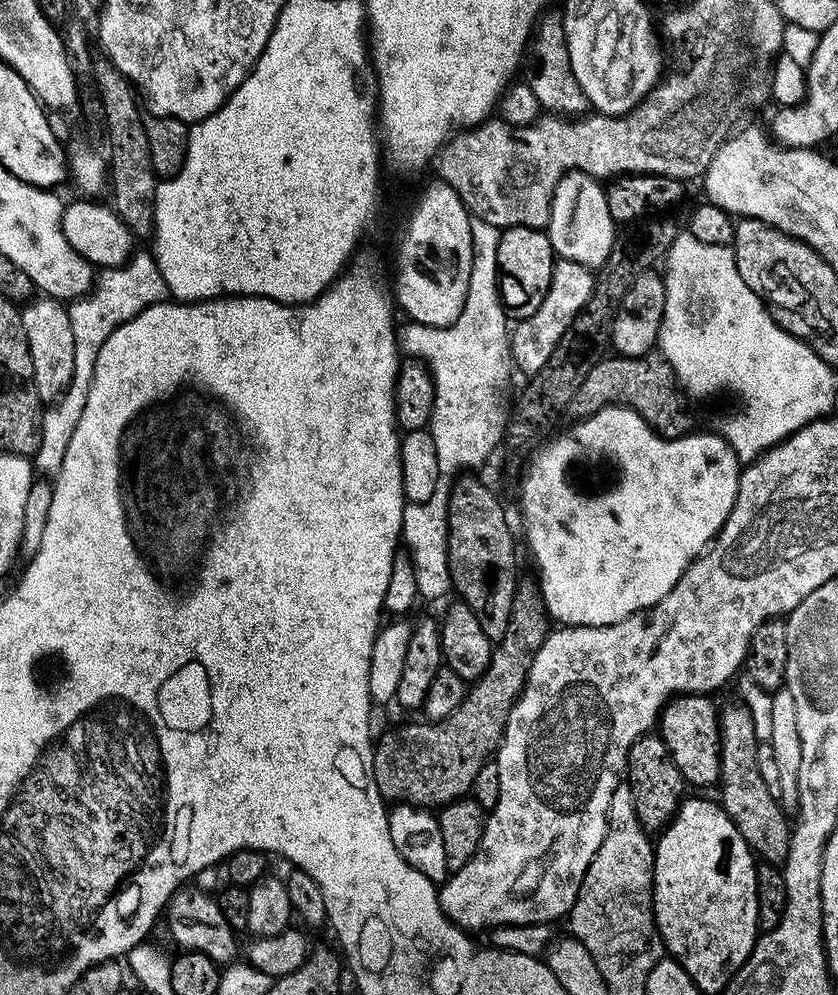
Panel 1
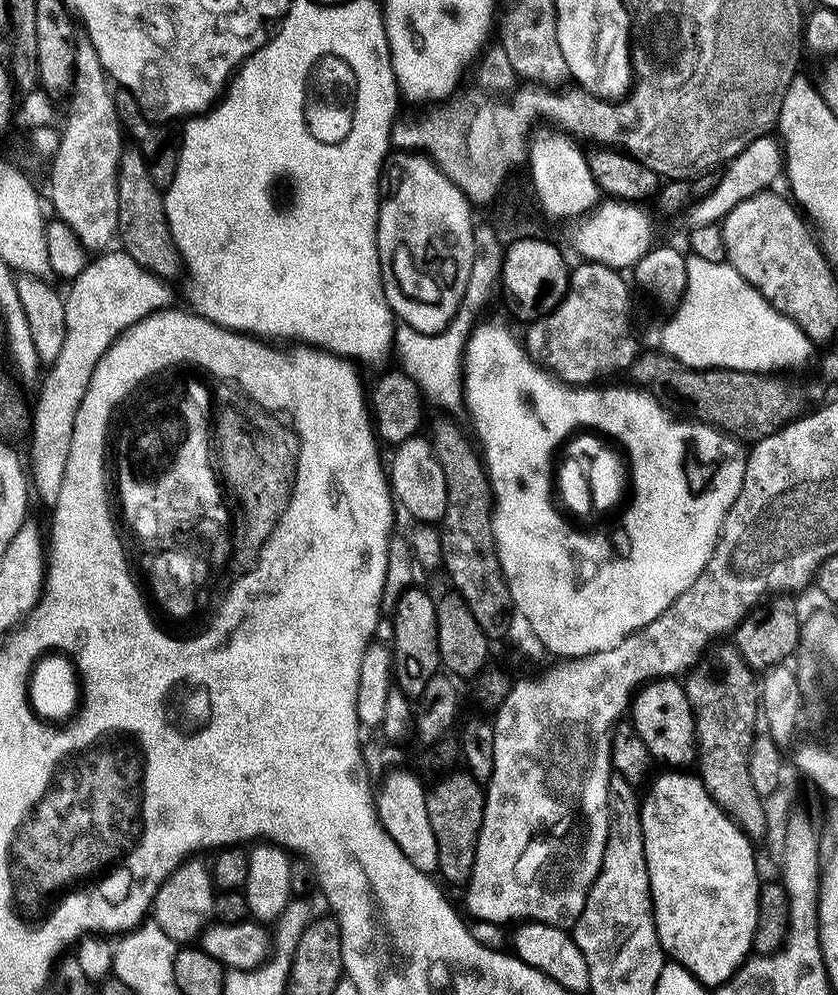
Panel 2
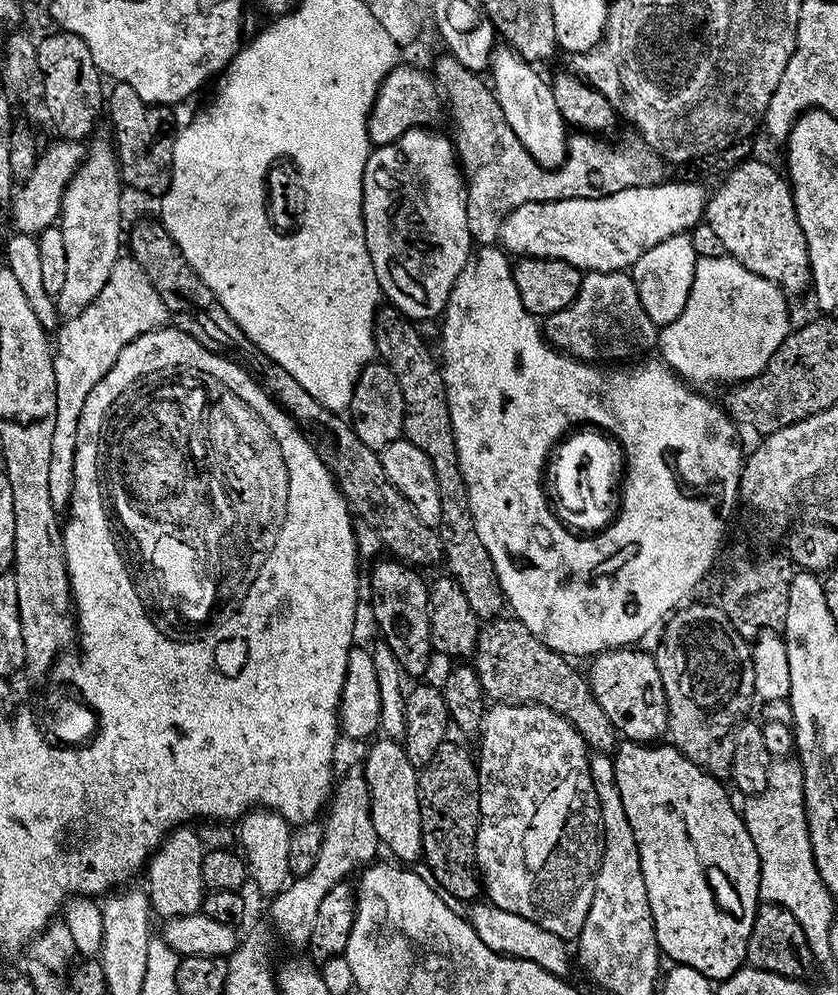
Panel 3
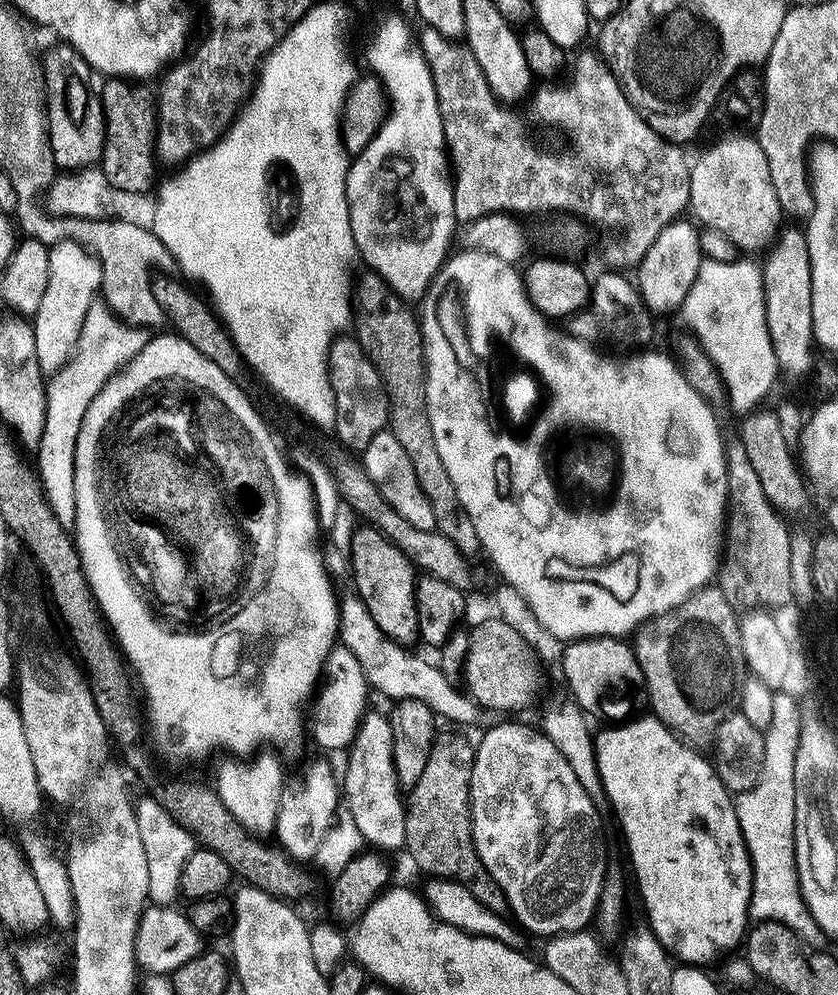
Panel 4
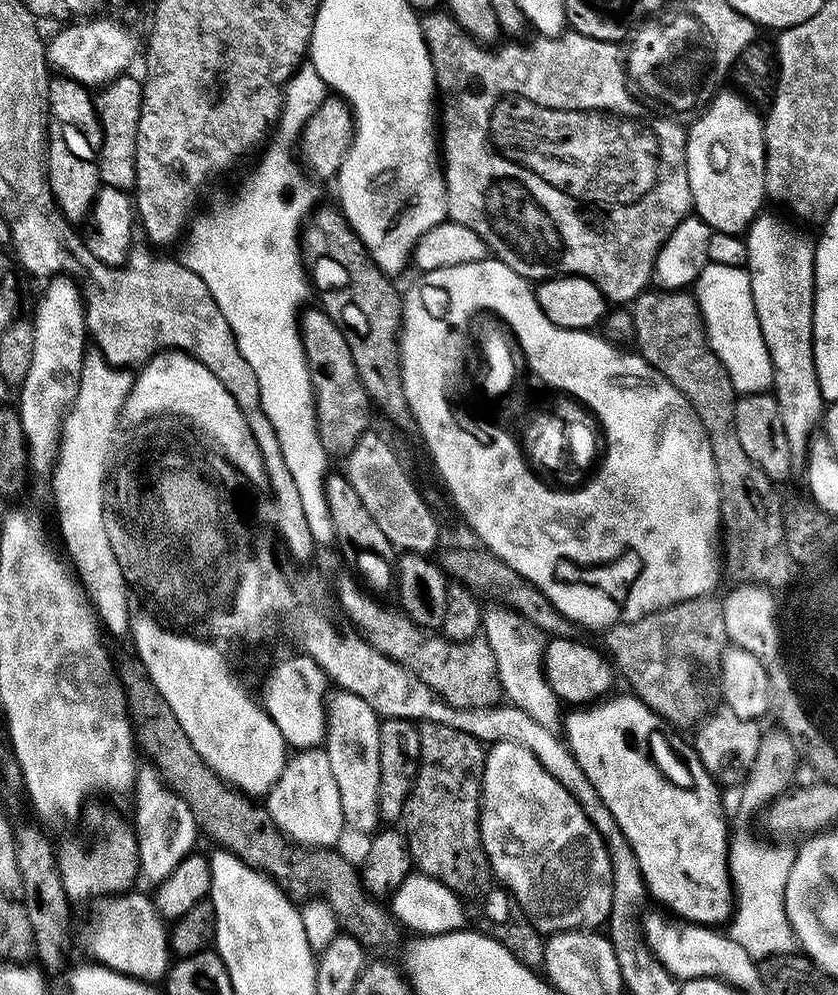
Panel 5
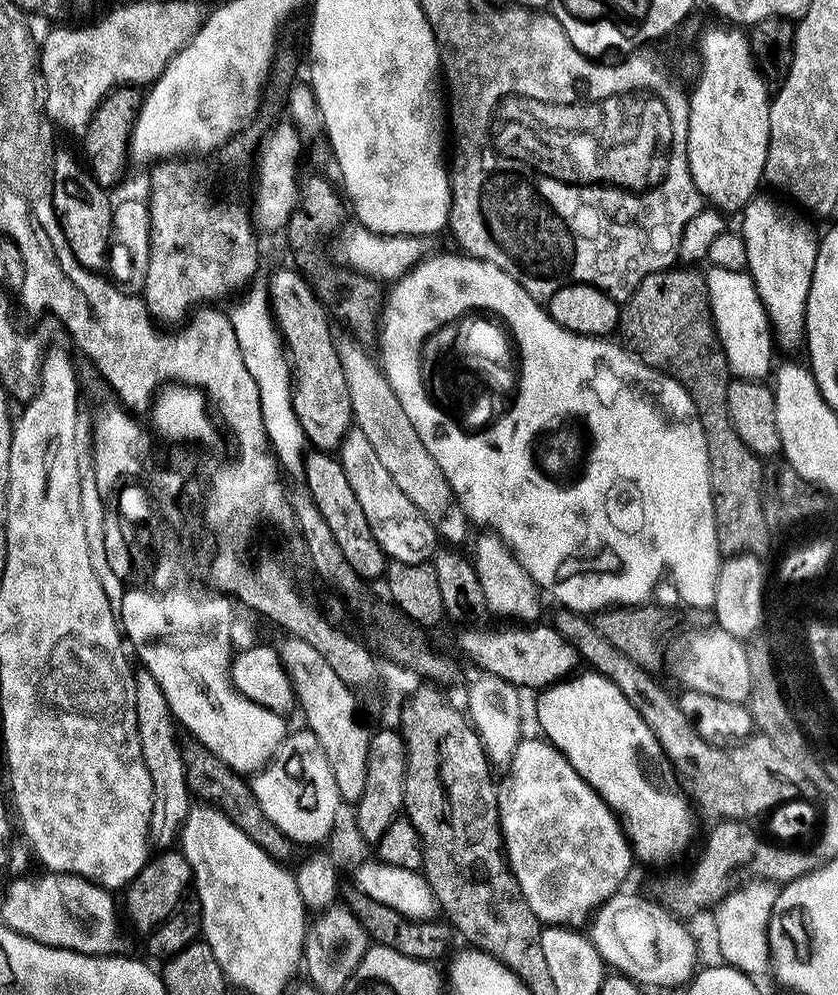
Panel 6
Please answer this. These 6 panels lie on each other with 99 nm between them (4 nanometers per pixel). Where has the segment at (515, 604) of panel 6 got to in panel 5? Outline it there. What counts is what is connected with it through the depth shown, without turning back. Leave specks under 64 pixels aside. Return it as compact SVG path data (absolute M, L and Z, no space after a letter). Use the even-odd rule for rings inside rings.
M488 606L484 608L482 636L494 650L500 689L507 703L521 713L524 711L534 723L541 724L544 728L559 729L562 724L562 701L544 677L544 632L512 608Z

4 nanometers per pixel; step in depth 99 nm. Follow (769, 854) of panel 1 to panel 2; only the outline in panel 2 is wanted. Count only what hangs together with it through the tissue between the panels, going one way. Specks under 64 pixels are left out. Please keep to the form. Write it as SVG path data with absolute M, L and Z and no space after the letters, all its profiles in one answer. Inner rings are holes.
M735 643L719 644L705 651L683 681L696 714L695 763L700 764L700 782L710 798L748 837L760 842L767 830L764 800L754 790L754 782L750 782L748 765L756 724L758 728L758 676L738 654Z

